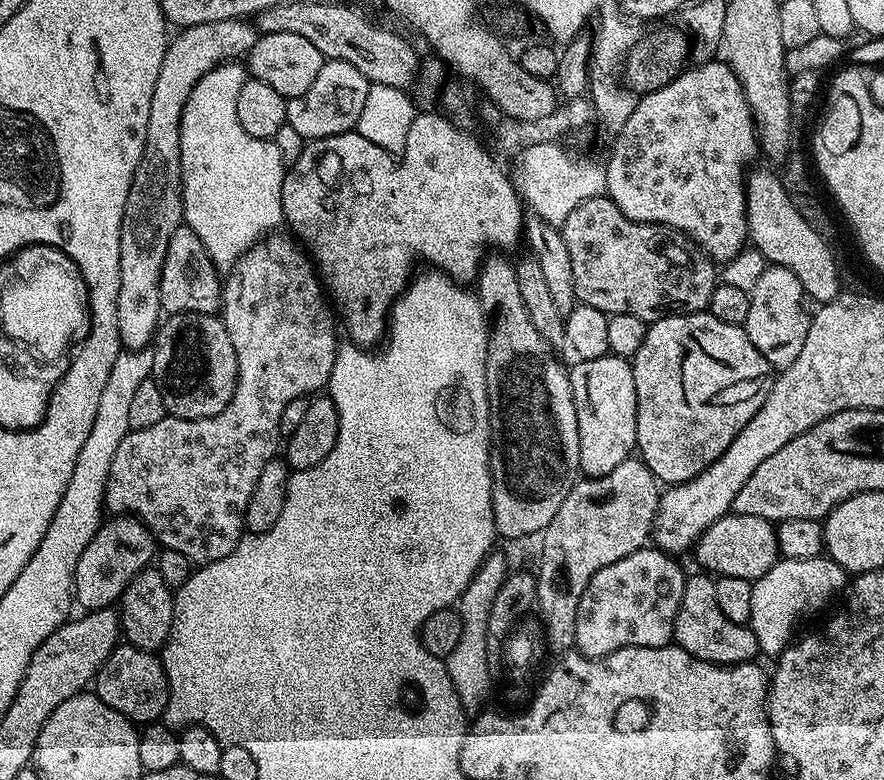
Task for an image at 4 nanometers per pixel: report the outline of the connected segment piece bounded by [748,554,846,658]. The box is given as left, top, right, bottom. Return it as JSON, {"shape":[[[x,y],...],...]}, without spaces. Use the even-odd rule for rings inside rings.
{"shape":[[[821,554],[814,558],[802,558],[801,560],[785,560],[783,558],[776,561],[774,567],[766,570],[766,574],[762,574],[762,578],[758,578],[752,585],[752,597],[750,598],[750,618],[748,624],[751,627],[754,638],[758,642],[760,652],[763,655],[779,657],[780,653],[793,643],[794,637],[797,635],[796,627],[803,620],[811,618],[815,612],[820,612],[832,599],[835,598],[836,592],[845,591],[846,573],[842,566],[838,566],[838,562],[828,559],[827,555]]]}

